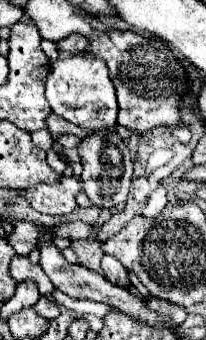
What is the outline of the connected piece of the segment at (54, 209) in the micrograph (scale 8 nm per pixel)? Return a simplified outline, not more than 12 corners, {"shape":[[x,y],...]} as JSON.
{"shape":[[77,176],[19,194],[37,212],[69,214],[77,206]]}

